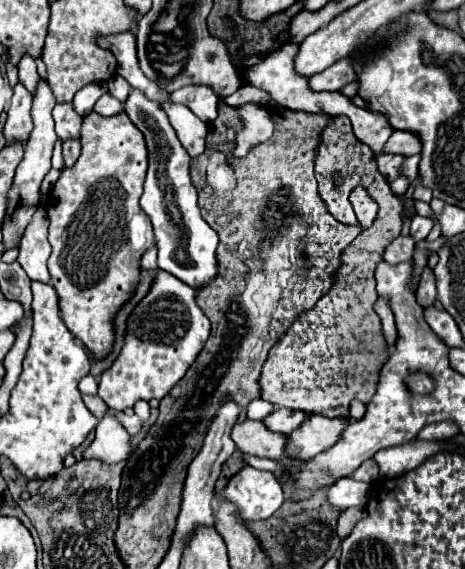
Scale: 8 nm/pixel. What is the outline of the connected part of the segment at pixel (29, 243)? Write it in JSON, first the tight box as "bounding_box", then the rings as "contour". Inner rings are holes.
{"bounding_box":[18,209,50,283],"contour":[[[38,209],[30,225],[26,227],[26,235],[22,237],[20,255],[18,255],[18,263],[28,273],[28,277],[40,283],[50,283],[50,273],[46,267],[46,261],[50,257],[50,243],[46,239],[46,227],[48,227],[46,211]]]}

